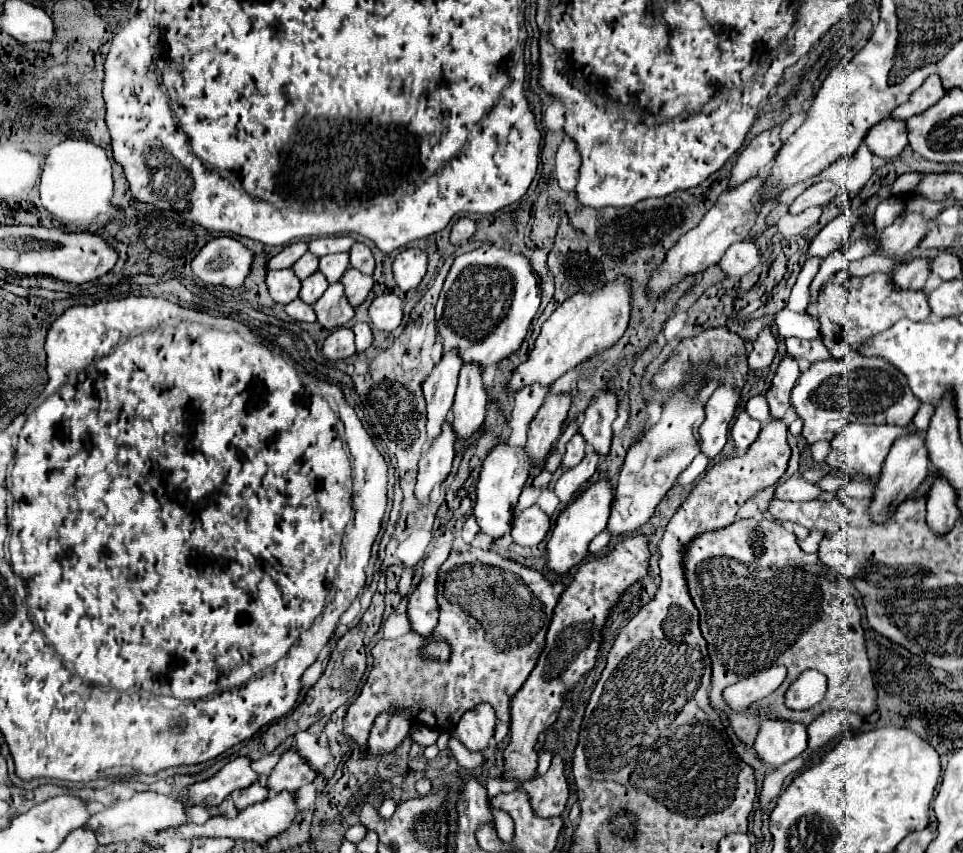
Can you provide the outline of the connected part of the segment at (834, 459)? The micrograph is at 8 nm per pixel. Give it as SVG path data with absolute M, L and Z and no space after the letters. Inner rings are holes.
M859 422L847 424L841 430L841 434L837 434L835 440L831 442L833 452L829 454L829 458L825 462L833 468L841 468L847 474L861 472L869 478L875 478L875 476L879 476L879 472L883 468L883 462L889 454L893 440L905 432L907 432L907 428L897 428L897 426L887 426L887 424L879 424L879 426L877 424L859 424Z

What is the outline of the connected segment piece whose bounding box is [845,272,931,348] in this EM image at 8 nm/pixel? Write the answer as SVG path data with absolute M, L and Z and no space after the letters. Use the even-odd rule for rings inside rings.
M875 272L875 274L863 276L863 278L851 278L849 288L855 288L855 292L851 292L851 290L847 292L847 304L845 304L845 312L849 318L847 334L849 334L849 344L853 348L861 348L867 340L885 332L903 316L909 320L915 320L915 322L923 322L931 314L925 290L915 292L915 290L897 288L897 286L889 284L889 276L883 272ZM871 288L875 288L875 294L871 292Z

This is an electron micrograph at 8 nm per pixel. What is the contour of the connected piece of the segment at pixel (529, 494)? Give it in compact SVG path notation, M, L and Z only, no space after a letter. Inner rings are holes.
M527 484L527 486L523 488L523 492L521 492L521 496L519 496L519 502L517 502L517 506L513 508L513 516L519 516L519 514L521 514L525 508L533 506L539 494L541 494L541 490L535 490L533 486L529 486L529 484Z

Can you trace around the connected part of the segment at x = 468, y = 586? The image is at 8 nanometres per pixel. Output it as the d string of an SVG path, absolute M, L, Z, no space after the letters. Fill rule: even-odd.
M457 538L453 542L449 558L439 570L437 600L441 612L431 638L423 638L417 632L409 632L397 640L383 638L377 642L377 646L373 648L373 656L379 660L379 664L373 666L359 698L349 706L345 714L345 732L359 746L365 748L375 716L391 708L411 708L411 722L425 724L429 728L443 732L451 730L469 708L475 708L481 702L493 704L499 722L509 722L511 698L523 686L523 682L537 664L537 658L545 646L545 632L549 628L553 608L565 588L567 586L563 582L551 582L545 574L541 574L535 568L529 568L511 558L503 558L493 550L475 548ZM429 642L447 642L451 646L451 656L445 664L423 658L421 650Z

